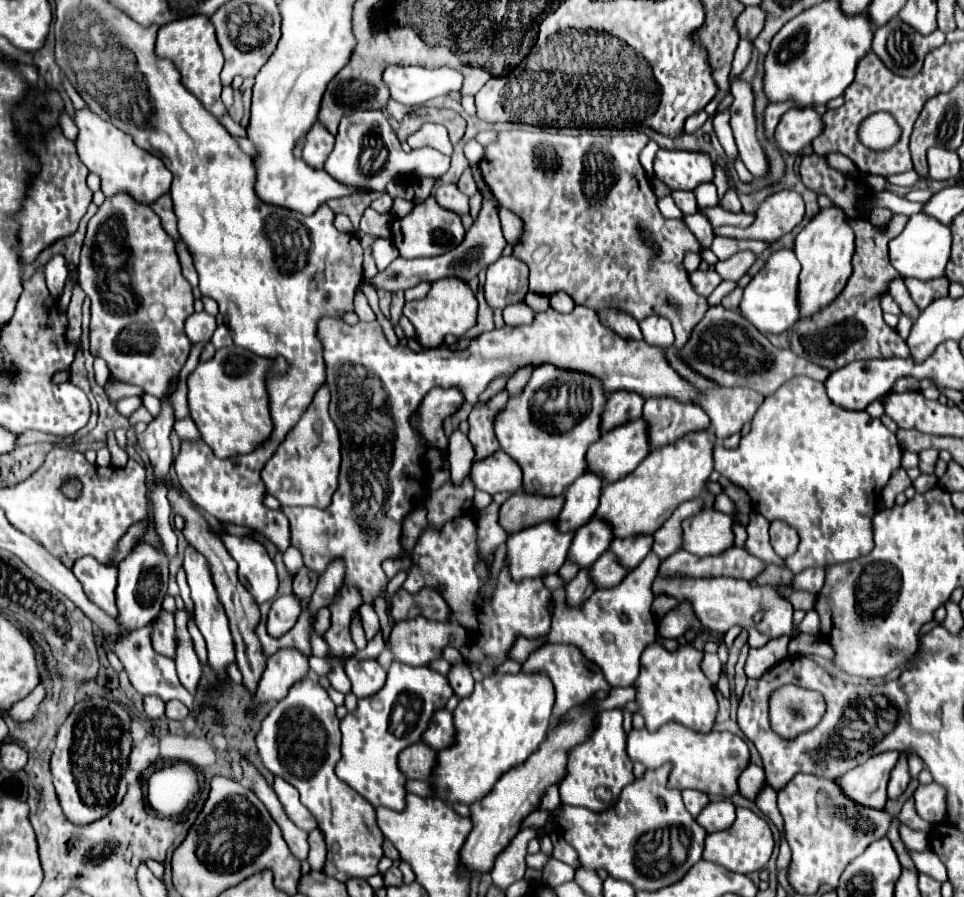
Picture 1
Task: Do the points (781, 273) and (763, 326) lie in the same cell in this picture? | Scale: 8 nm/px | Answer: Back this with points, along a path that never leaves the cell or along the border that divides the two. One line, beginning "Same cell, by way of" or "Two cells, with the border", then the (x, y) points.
Same cell, by way of (767, 319)

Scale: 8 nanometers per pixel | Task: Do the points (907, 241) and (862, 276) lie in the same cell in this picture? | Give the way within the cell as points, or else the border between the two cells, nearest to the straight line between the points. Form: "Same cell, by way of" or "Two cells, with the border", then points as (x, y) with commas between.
Two cells, with the border (901, 277), (897, 269), (891, 265), (888, 252), (889, 241), (903, 232), (908, 218)

